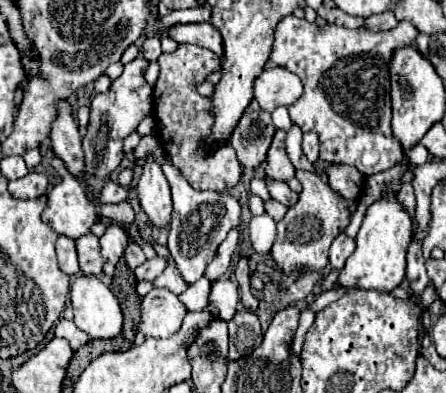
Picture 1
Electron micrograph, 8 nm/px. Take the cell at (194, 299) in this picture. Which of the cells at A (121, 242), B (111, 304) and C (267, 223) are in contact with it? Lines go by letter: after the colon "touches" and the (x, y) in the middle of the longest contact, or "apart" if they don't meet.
A: apart
B: apart
C: apart

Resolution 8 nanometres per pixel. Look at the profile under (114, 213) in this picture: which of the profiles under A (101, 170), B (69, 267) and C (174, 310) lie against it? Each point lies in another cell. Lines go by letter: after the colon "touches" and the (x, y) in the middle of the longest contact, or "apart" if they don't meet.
A: apart
B: apart
C: apart

